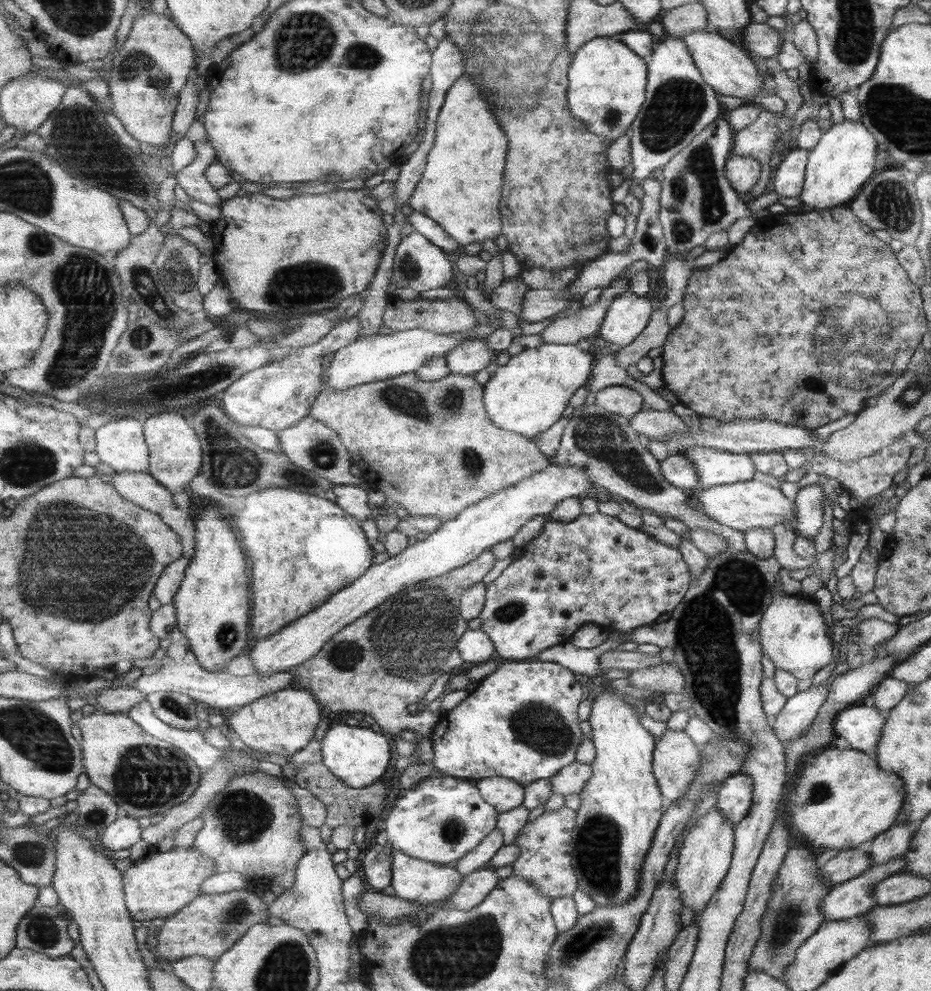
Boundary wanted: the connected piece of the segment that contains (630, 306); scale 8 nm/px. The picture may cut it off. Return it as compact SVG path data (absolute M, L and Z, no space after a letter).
M626 292L619 296L608 310L601 328L607 343L630 346L649 326L655 306L647 297Z

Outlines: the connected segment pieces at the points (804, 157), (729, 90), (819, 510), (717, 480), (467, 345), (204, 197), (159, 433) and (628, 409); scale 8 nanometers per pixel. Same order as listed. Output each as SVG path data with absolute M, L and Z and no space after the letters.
M791 148L782 158L774 174L774 192L781 197L800 197L805 180L805 167L809 158L809 151Z
M713 29L692 31L692 33L684 35L683 39L686 40L706 84L709 84L718 96L736 96L736 98L752 100L759 93L765 94L762 72L758 72L758 66L754 64L754 60L750 58L748 52L738 48L733 41L729 41Z
M818 484L807 485L797 492L794 529L804 537L814 539L820 532L824 514L824 493L825 490Z
M690 446L678 453L694 461L700 477L700 489L752 480L757 474L757 467L747 454L730 454L708 446Z
M468 339L452 349L446 357L452 373L475 375L476 372L488 368L492 360L497 360L498 354L492 352L492 346L487 339Z
M202 140L195 142L195 148L199 156L193 164L178 172L179 186L196 201L221 206L224 200L208 178L208 168L218 162L217 151L209 141L202 142Z
M164 412L146 419L145 432L151 448L150 472L173 493L190 490L190 482L203 472L205 452L195 425L178 412Z
M608 386L598 392L597 404L604 409L633 419L646 409L644 396L629 386Z

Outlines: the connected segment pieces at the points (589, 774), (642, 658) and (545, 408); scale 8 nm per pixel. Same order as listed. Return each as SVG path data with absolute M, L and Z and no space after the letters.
M574 761L569 767L562 769L552 780L554 792L558 794L582 794L588 782L594 776L593 764Z
M610 650L600 657L599 668L602 672L612 669L623 671L638 671L652 666L663 666L662 656L642 655L638 651L624 652L624 650Z
M546 343L511 356L507 365L499 367L485 385L485 406L490 418L504 430L520 432L536 441L564 418L566 408L580 388L590 384L598 352L583 350L573 344Z

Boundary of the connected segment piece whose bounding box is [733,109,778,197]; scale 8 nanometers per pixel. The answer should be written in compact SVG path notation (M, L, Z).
M762 109L758 118L746 128L739 130L734 140L733 152L737 156L750 156L758 160L760 173L758 182L749 191L754 197L761 195L769 181L770 156L777 140L778 116L776 113Z

